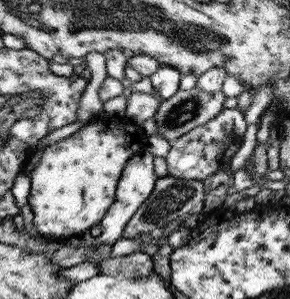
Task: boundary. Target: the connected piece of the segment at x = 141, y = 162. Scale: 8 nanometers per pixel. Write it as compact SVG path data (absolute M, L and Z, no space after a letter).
M145 150L140 154L132 155L125 163L117 186L115 201L98 224L102 234L100 235L100 241L106 241L106 243L117 242L136 211L151 197L158 179L154 174L153 161L154 156L148 150Z

